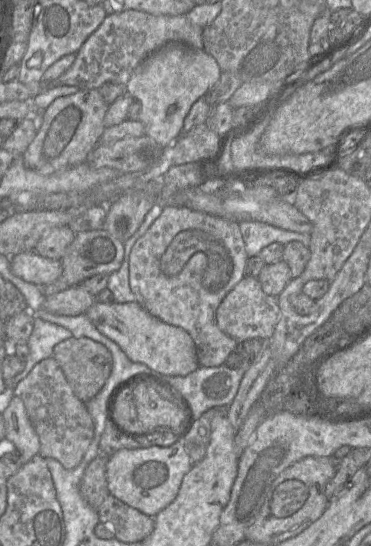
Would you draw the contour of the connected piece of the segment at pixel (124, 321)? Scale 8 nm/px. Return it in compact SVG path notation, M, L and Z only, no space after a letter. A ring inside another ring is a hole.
M95 301L84 314L101 334L118 344L131 361L145 364L159 373L154 375L160 378L160 375L186 376L200 367L191 336L182 328L152 316L136 301L108 304Z

